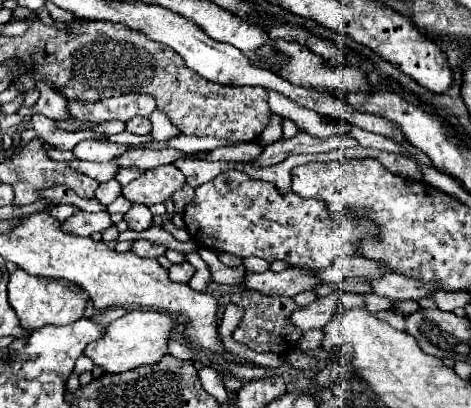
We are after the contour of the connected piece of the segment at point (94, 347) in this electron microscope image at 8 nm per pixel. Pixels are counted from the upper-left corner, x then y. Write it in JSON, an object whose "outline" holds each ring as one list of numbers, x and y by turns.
{"outline":[[134,309,126,313,124,317,112,321,106,329,106,333,98,339,92,341,86,349,84,355,92,359,94,365,102,367,104,373,124,373,128,369,136,369,140,365,152,365,154,361,160,361,162,355,166,355,166,341,170,337,170,331,174,327,174,319,166,313,160,311,148,311,148,309]]}

